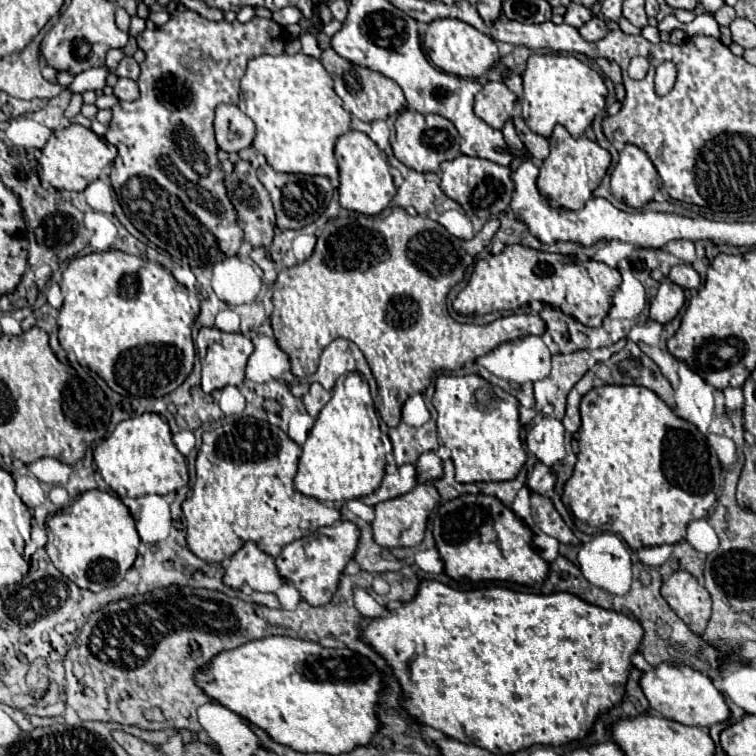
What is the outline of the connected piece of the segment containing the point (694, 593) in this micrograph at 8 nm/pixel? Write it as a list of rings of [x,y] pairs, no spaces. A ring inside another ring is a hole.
[[[673,572],[663,582],[661,596],[693,634],[701,636],[705,632],[711,616],[711,596],[689,572]]]

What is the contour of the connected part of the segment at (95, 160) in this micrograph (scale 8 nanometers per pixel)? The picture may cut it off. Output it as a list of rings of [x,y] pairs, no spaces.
[[[71,124],[69,128],[55,130],[51,138],[47,140],[45,148],[41,150],[41,158],[38,160],[37,172],[44,188],[57,188],[57,190],[71,190],[71,192],[83,192],[93,180],[99,178],[105,166],[109,166],[115,160],[117,152],[111,150],[107,142],[103,142],[93,130]]]

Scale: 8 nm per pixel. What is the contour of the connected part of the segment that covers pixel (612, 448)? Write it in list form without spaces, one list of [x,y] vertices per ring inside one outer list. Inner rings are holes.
[[[601,386],[589,390],[581,400],[581,430],[579,430],[579,452],[577,462],[573,468],[573,476],[567,480],[563,488],[563,504],[571,512],[575,526],[585,534],[597,532],[615,532],[619,534],[631,548],[647,548],[647,546],[661,546],[661,544],[677,544],[683,540],[683,532],[687,524],[697,518],[705,518],[709,508],[717,502],[717,492],[721,488],[721,464],[717,452],[707,444],[707,438],[695,428],[695,424],[675,416],[675,412],[655,396],[655,392],[639,386]]]

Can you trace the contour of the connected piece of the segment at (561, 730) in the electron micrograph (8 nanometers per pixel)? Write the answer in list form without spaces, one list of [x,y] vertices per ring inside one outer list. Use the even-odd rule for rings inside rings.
[[[421,580],[417,594],[411,602],[403,602],[399,608],[391,608],[389,616],[373,618],[367,626],[361,630],[361,640],[369,644],[393,670],[393,676],[397,678],[405,700],[401,702],[401,708],[421,724],[427,724],[435,730],[441,730],[445,736],[459,740],[463,744],[479,744],[481,748],[487,748],[495,754],[513,754],[525,748],[531,748],[535,744],[545,746],[563,746],[571,740],[583,740],[587,732],[591,730],[595,718],[601,712],[607,712],[611,706],[615,706],[623,698],[623,684],[627,680],[627,672],[631,668],[631,656],[639,650],[639,640],[643,638],[643,628],[639,628],[639,622],[621,614],[611,612],[593,604],[583,602],[581,598],[559,592],[559,594],[527,594],[509,590],[497,584],[485,586],[485,588],[473,588],[473,590],[455,590],[447,584],[441,584],[437,580]]]

